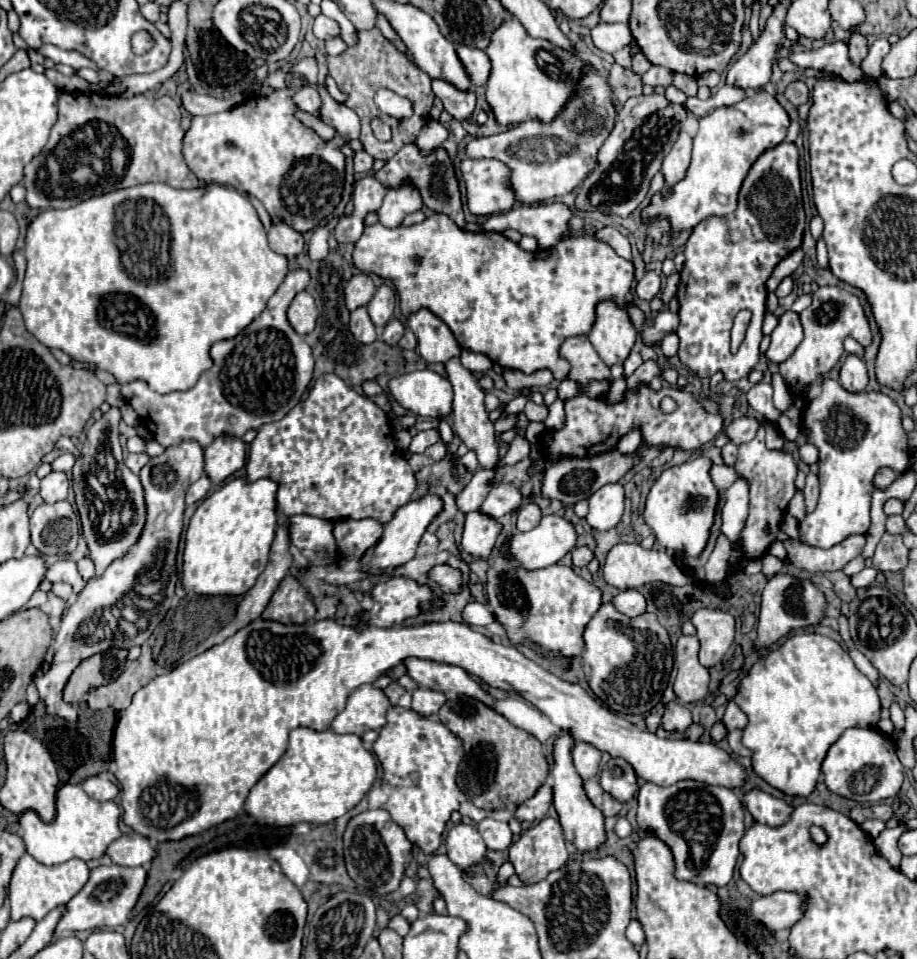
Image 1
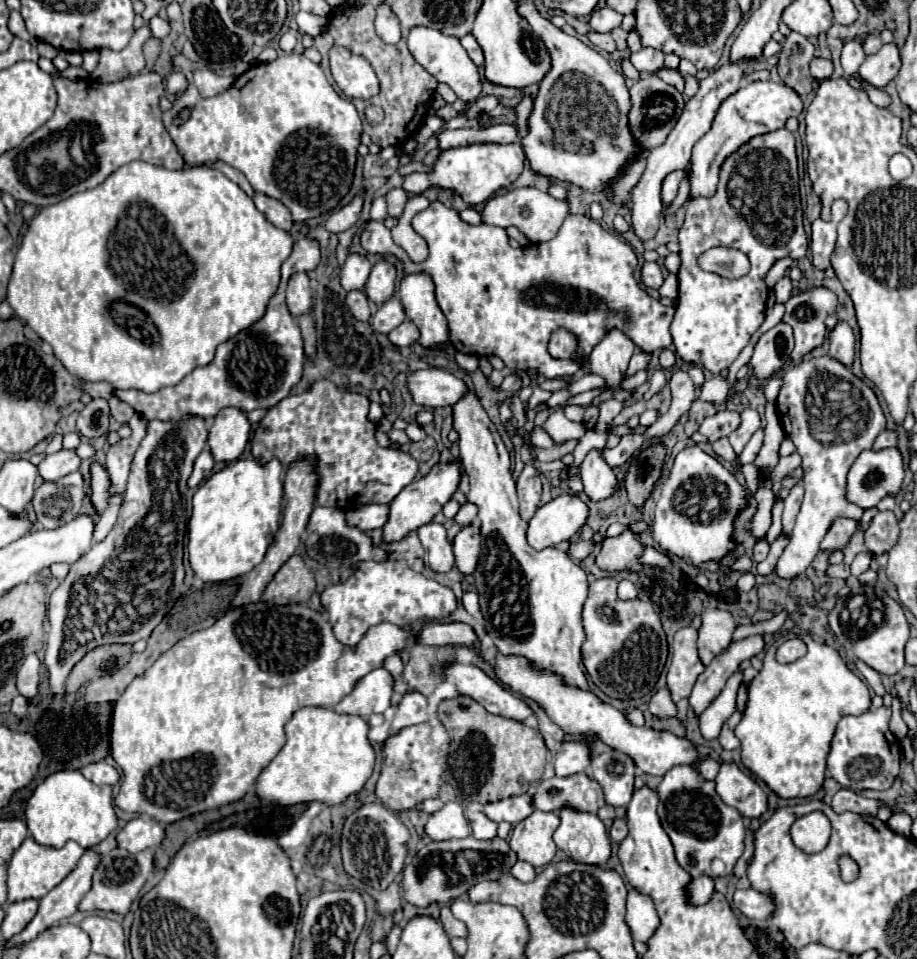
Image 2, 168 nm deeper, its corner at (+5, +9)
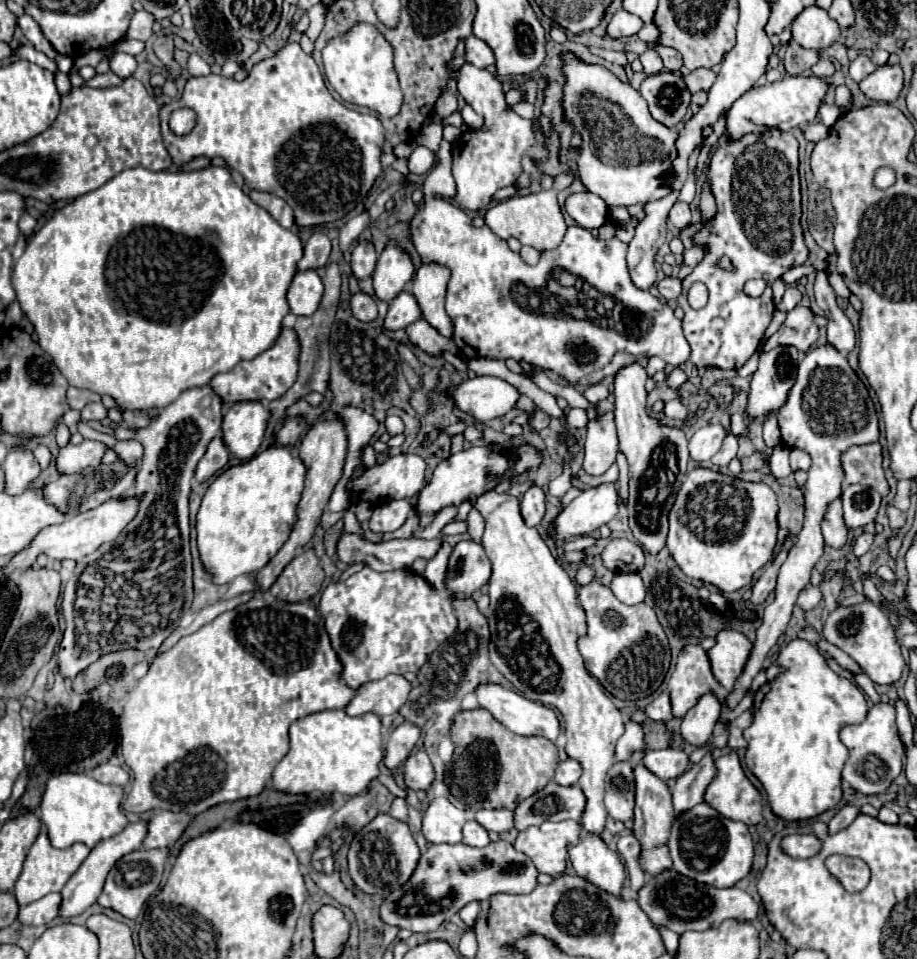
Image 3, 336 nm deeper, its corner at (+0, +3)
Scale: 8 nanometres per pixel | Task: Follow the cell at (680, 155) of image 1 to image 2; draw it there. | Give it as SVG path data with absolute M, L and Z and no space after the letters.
M674 171L672 175L668 175L668 177L664 179L664 185L662 185L662 201L664 201L666 207L672 205L674 197L676 197L676 193L678 193L678 187L680 187L682 177L684 177L682 171Z

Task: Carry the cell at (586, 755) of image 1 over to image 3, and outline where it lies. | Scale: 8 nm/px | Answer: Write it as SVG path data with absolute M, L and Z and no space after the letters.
M567 757L565 761L561 761L561 763L557 765L555 783L559 783L559 785L575 785L575 783L579 781L581 773L583 773L583 769L581 769L579 761Z

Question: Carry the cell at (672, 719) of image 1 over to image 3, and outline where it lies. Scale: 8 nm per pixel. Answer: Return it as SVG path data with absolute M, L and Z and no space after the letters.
M663 691L655 701L651 701L647 707L645 707L645 713L655 719L655 721L669 721L673 719L673 713L671 713L671 703L669 703L669 693Z

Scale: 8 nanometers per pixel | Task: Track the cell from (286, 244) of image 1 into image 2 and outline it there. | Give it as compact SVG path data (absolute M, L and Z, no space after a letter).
M254 193L254 203L256 207L268 217L270 223L274 223L276 227L284 229L284 231L290 231L292 229L292 217L290 217L290 211L276 199L268 197L268 195L260 195L260 193Z

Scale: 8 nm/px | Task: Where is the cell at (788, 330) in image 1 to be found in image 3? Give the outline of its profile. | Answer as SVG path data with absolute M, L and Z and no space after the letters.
M779 345L761 353L759 369L751 377L747 403L749 417L765 417L785 403L797 377L797 357L799 351L791 345Z

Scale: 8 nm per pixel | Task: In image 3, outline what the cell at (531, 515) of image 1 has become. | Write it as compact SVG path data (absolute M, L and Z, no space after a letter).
M531 485L521 499L521 515L529 527L537 527L545 515L545 493L541 487Z

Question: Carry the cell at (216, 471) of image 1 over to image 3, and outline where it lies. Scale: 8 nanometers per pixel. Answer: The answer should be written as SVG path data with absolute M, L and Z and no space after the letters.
M259 401L229 405L223 415L223 443L241 461L251 459L265 435L269 411Z

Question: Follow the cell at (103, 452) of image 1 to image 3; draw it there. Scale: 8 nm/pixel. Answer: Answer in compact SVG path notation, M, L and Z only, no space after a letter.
M89 403L83 411L81 411L81 419L83 421L103 421L107 417L107 409L103 403Z

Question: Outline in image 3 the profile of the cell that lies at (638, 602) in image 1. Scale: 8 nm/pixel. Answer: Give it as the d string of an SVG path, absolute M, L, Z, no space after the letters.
M617 573L611 583L611 591L627 605L637 605L645 599L645 587L637 573Z

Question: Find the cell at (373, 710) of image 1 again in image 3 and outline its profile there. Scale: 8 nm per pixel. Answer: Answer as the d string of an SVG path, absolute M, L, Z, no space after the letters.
M387 675L379 681L369 681L357 689L357 695L347 705L345 713L359 717L365 713L375 715L395 715L399 707L407 701L411 683L403 675Z

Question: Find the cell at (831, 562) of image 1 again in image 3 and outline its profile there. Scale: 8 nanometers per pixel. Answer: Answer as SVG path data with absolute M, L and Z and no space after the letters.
M841 499L829 505L829 513L825 513L825 521L823 521L823 535L825 535L825 543L833 549L841 549L847 543L849 527L845 525L845 519L843 519Z

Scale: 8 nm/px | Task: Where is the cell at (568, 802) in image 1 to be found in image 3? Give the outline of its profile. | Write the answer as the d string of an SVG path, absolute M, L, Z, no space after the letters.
M583 833L579 843L569 845L569 859L579 877L585 877L607 893L621 895L625 865L617 851L609 849L597 833Z

